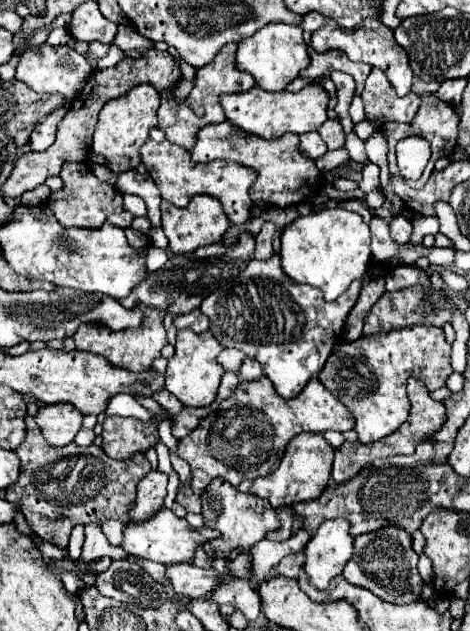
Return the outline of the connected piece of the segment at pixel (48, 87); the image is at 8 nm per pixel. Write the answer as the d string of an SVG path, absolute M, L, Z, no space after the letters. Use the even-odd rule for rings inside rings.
M42 44L42 46L26 50L20 56L20 62L16 66L16 78L20 82L24 82L26 86L30 86L34 92L60 94L60 96L66 96L66 98L74 98L84 88L86 78L92 74L92 70L94 68L86 62L86 58L76 54L74 50L70 50L68 46Z

